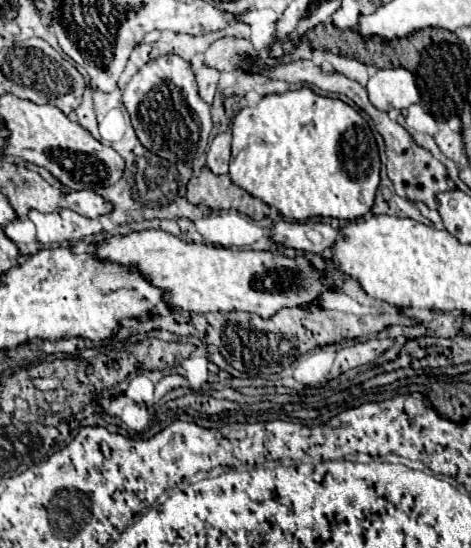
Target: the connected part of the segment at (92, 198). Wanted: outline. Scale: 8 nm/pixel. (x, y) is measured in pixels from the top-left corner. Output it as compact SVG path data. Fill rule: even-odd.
M81 189L81 191L67 191L63 195L63 201L65 205L79 213L79 215L85 215L85 217L99 217L107 211L111 211L111 205L109 201L105 201L103 197L99 197L95 191L89 191L89 189Z

